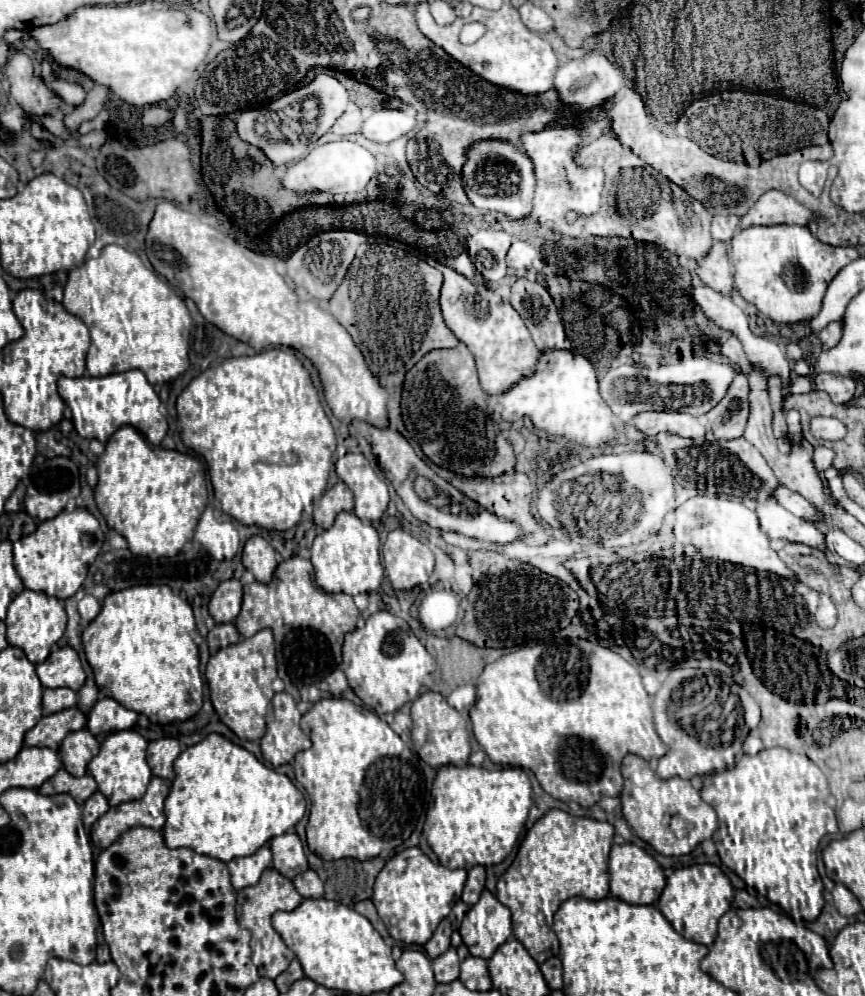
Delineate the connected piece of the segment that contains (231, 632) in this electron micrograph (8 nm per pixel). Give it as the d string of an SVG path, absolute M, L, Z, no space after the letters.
M225 623L225 625L215 625L209 635L207 635L207 643L209 643L209 649L211 649L211 655L217 653L217 649L221 647L227 647L227 645L233 645L241 639L241 635L237 633L235 625L233 623Z

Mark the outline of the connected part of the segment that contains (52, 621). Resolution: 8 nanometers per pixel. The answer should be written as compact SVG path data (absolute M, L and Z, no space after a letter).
M25 589L11 601L5 623L7 623L7 643L23 649L27 659L37 665L47 659L51 647L63 637L65 625L67 625L67 615L65 615L65 607L59 599L49 597L41 591Z

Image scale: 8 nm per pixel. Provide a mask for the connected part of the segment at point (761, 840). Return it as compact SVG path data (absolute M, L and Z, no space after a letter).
M781 747L763 749L755 757L743 755L729 771L709 775L701 789L701 797L715 807L719 817L719 829L713 841L721 863L737 873L747 887L753 887L759 895L777 903L785 913L791 913L787 905L793 901L801 919L813 923L825 907L823 883L817 873L817 847L825 835L837 833L835 811L827 805L829 785L823 771L807 755L791 753Z

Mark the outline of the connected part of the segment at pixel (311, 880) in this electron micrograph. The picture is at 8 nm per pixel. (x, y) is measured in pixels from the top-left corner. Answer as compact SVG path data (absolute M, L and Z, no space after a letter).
M307 869L305 873L299 873L293 879L293 885L305 899L321 899L323 897L323 881L311 869Z

